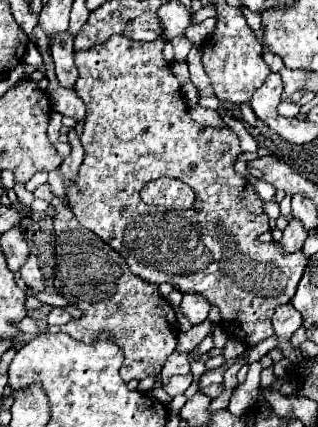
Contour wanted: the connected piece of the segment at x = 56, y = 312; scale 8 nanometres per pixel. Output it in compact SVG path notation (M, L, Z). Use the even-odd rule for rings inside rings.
M52 308L52 312L48 314L48 324L50 326L62 326L62 324L66 324L66 322L70 322L70 314L66 314L62 308Z

